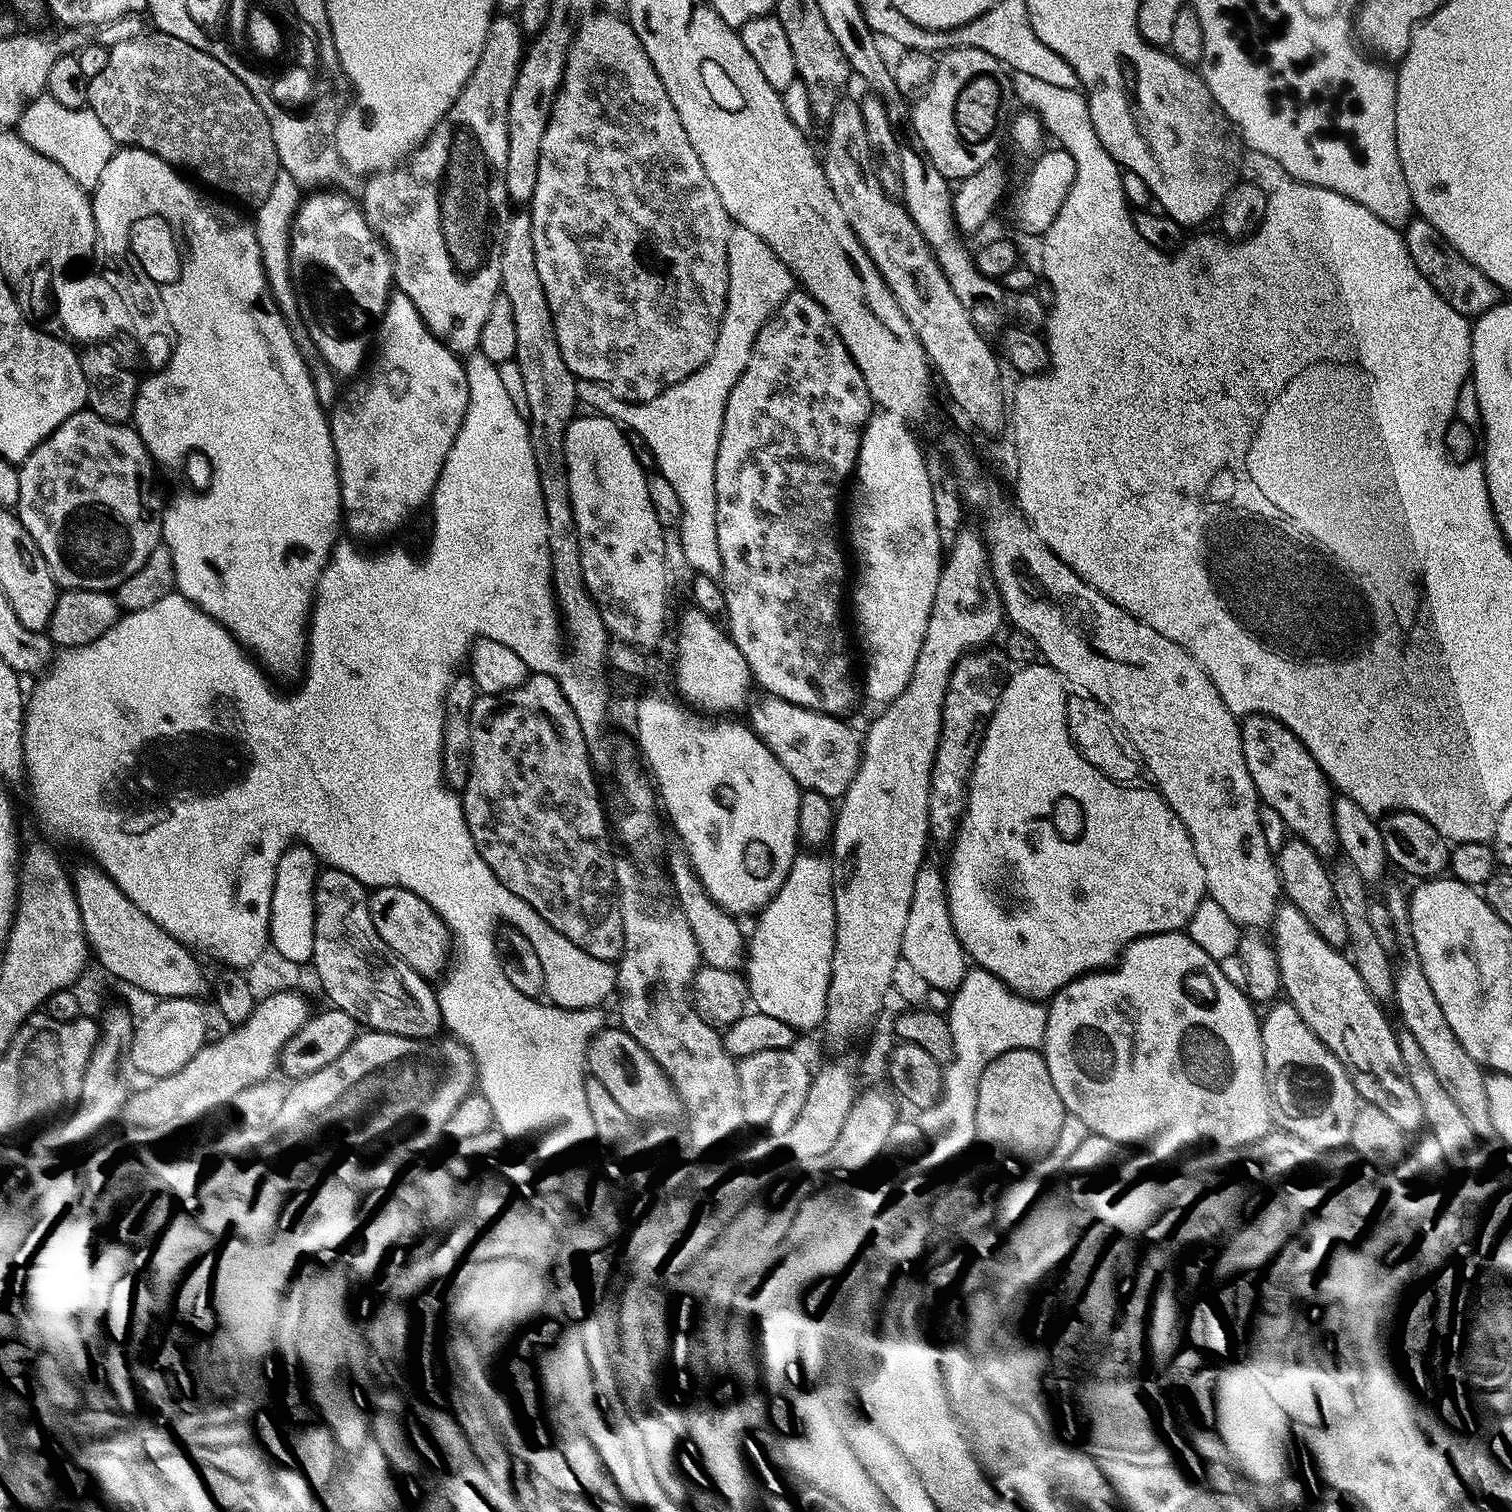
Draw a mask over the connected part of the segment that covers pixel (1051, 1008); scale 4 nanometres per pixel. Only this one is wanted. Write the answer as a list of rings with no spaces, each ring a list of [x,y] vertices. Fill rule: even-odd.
[[[1183,931],[1157,932],[1155,936],[1142,936],[1139,940],[1124,945],[1118,959],[1111,966],[1086,972],[1076,980],[1071,980],[1064,988],[1059,988],[1047,1005],[1048,1021],[1042,1055],[1046,1070],[1050,1070],[1050,1082],[1054,1082],[1054,1090],[1058,1090],[1058,1098],[1062,1098],[1064,1103],[1065,1113],[1069,1117],[1077,1116],[1088,1127],[1087,1131],[1091,1135],[1110,1138],[1115,1144],[1125,1146],[1141,1144],[1163,1162],[1187,1153],[1193,1144],[1202,1143],[1205,1137],[1219,1142],[1220,1146],[1240,1146],[1242,1142],[1261,1139],[1273,1131],[1272,1106],[1264,1081],[1261,1017],[1258,1012],[1256,1016],[1257,1009],[1243,987],[1236,985],[1235,988],[1231,978],[1220,968],[1223,967]]]

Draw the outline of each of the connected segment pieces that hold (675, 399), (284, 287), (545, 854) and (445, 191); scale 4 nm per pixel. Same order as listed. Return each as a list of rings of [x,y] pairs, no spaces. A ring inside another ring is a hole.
[[[733,226],[730,242],[726,242],[728,255],[728,297],[724,307],[724,317],[714,342],[714,354],[694,374],[682,378],[662,394],[649,400],[629,402],[621,400],[606,384],[593,380],[577,379],[576,398],[585,409],[602,416],[611,416],[625,429],[633,428],[650,446],[655,467],[674,486],[678,502],[682,502],[680,552],[684,560],[701,576],[719,577],[722,570],[722,554],[718,550],[718,526],[716,525],[716,491],[714,490],[714,470],[718,458],[718,438],[722,434],[722,418],[730,390],[738,382],[746,362],[750,362],[750,350],[758,334],[771,316],[782,306],[782,302],[794,290],[794,277],[783,264],[754,234]]]
[[[282,170],[278,174],[274,188],[267,196],[266,202],[262,202],[254,212],[256,214],[254,227],[264,263],[264,273],[268,279],[268,290],[279,304],[280,311],[285,314],[295,313],[298,308],[298,292],[294,287],[292,270],[292,220],[300,208],[302,196],[296,191],[301,191],[301,188],[302,185],[299,180],[291,179],[288,173]]]
[[[541,672],[529,675],[526,682],[522,682],[522,686],[518,686],[509,692],[503,692],[500,696],[477,695],[474,706],[472,707],[472,754],[468,758],[468,781],[464,783],[462,789],[462,799],[464,801],[464,817],[468,823],[470,834],[476,843],[478,854],[482,854],[482,858],[486,862],[486,866],[490,870],[494,870],[494,874],[498,879],[508,887],[511,892],[520,900],[526,901],[532,909],[539,914],[550,926],[554,926],[554,930],[558,930],[558,934],[562,934],[566,938],[570,938],[570,942],[574,942],[574,946],[578,946],[582,950],[586,950],[586,954],[590,954],[599,960],[607,960],[609,962],[619,961],[621,954],[624,953],[624,931],[622,930],[622,914],[620,913],[620,902],[616,895],[616,860],[612,856],[612,844],[608,841],[608,824],[610,828],[610,820],[604,817],[604,804],[600,801],[600,788],[596,785],[596,776],[592,773],[594,763],[592,757],[588,755],[588,744],[584,740],[582,734],[582,726],[578,726],[578,718],[574,714],[574,710],[570,710],[570,702],[566,702],[566,698],[560,689],[560,681],[556,676],[547,676]]]
[[[500,14],[493,18],[488,27],[484,49],[478,58],[478,66],[474,66],[474,74],[470,74],[470,78],[466,82],[462,94],[458,94],[454,106],[450,106],[450,110],[446,110],[446,114],[438,122],[438,126],[434,126],[432,133],[425,138],[419,148],[414,149],[411,156],[397,164],[395,168],[369,175],[362,184],[364,217],[368,220],[370,227],[380,235],[381,240],[387,244],[388,253],[392,255],[392,278],[395,287],[402,294],[406,294],[406,298],[410,298],[410,302],[414,302],[422,322],[426,322],[428,329],[448,349],[457,354],[471,354],[479,349],[482,326],[486,326],[486,317],[490,315],[490,306],[494,306],[494,298],[501,295],[502,292],[500,287],[502,282],[502,242],[504,241],[504,228],[508,225],[510,215],[510,201],[506,190],[508,103],[510,102],[510,90],[514,90],[514,78],[518,78],[520,61],[524,59],[525,47],[526,36],[520,31],[519,19],[508,14]]]

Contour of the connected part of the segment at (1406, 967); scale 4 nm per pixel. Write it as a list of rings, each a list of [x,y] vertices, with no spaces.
[[[1396,884],[1390,885],[1382,896],[1382,903],[1392,919],[1392,931],[1396,934],[1396,948],[1398,949],[1394,956],[1392,992],[1394,1003],[1396,1002],[1396,1008],[1400,1011],[1401,1018],[1404,1019],[1403,1025],[1414,1034],[1414,1038],[1422,1046],[1431,1069],[1438,1074],[1438,1079],[1447,1093],[1454,1098],[1468,1117],[1487,1117],[1485,1069],[1474,1058],[1470,1058],[1470,1054],[1466,1054],[1466,1046],[1462,1046],[1454,1030],[1450,1030],[1450,1022],[1446,1022],[1446,1014],[1442,1014],[1442,1006],[1438,1006],[1438,998],[1434,998],[1434,990],[1430,990],[1430,978],[1426,978],[1422,970],[1422,962],[1418,958],[1418,950],[1414,946],[1408,897],[1409,893],[1403,892]]]

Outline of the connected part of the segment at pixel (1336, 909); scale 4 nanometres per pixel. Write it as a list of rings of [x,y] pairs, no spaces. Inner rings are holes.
[[[1288,838],[1280,852],[1278,848],[1274,859],[1283,895],[1294,906],[1298,906],[1302,914],[1306,914],[1306,922],[1310,922],[1310,926],[1314,926],[1314,930],[1318,930],[1318,934],[1330,942],[1330,946],[1343,949],[1348,944],[1346,920],[1342,916],[1342,906],[1335,898],[1329,865],[1305,840],[1299,838]]]

